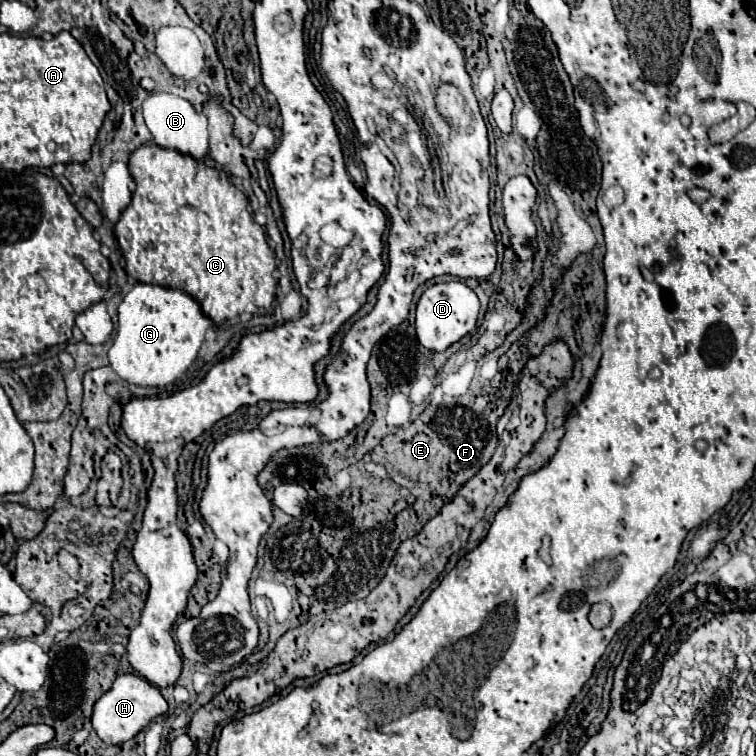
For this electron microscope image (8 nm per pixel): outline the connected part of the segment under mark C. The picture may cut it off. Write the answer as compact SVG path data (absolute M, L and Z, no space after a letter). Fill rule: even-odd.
M143 145L139 149L135 149L129 157L129 171L137 183L137 189L133 193L133 199L129 203L129 207L121 213L121 219L115 225L115 237L119 243L119 249L125 257L125 271L129 277L133 277L139 283L149 283L149 285L161 285L161 287L171 287L171 289L179 289L185 291L187 295L191 295L203 309L203 313L217 325L225 325L229 323L229 319L237 319L241 313L247 315L273 315L273 301L275 301L275 289L277 289L277 281L273 277L275 271L275 261L273 261L273 251L267 245L265 239L265 229L261 225L257 225L251 217L251 213L247 211L247 197L243 191L239 191L237 187L233 187L233 183L227 177L221 177L217 169L213 167L205 167L203 161L189 157L189 155L181 155L177 151L169 151L157 145Z

